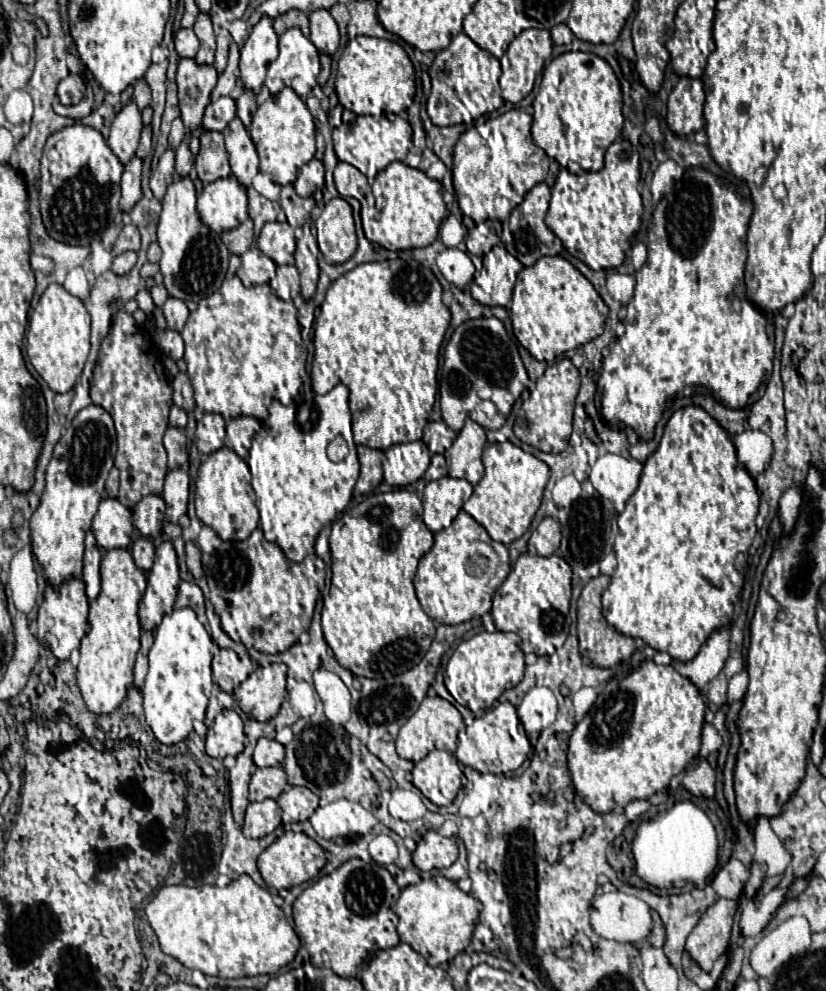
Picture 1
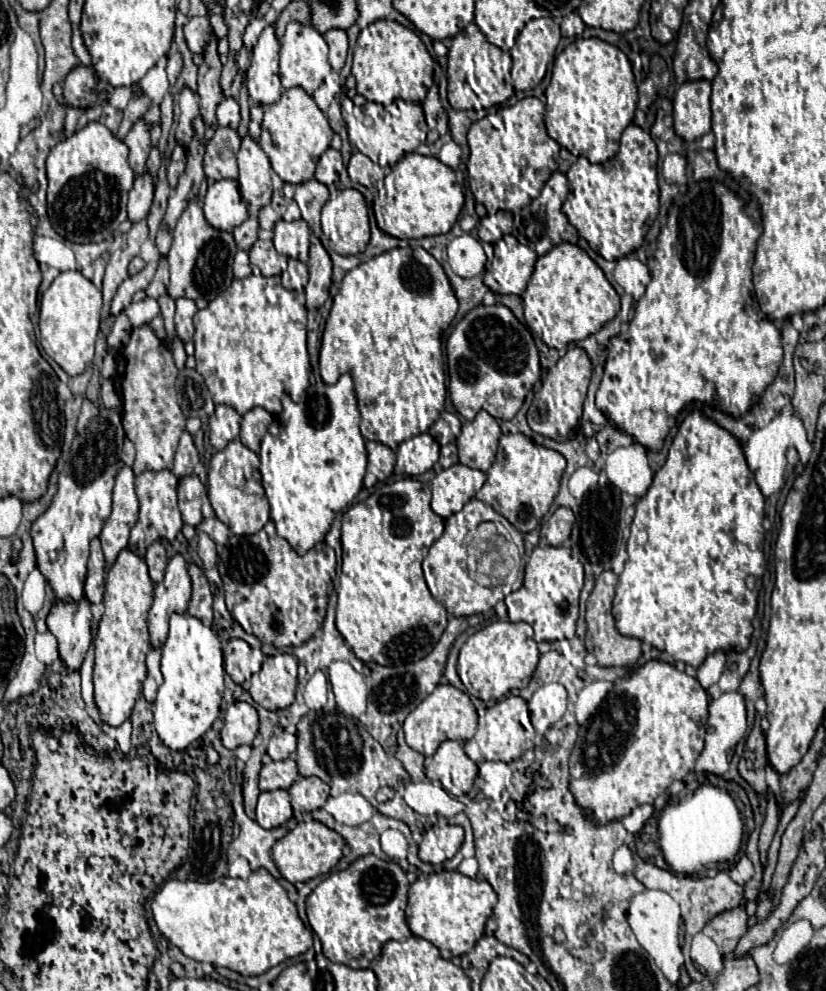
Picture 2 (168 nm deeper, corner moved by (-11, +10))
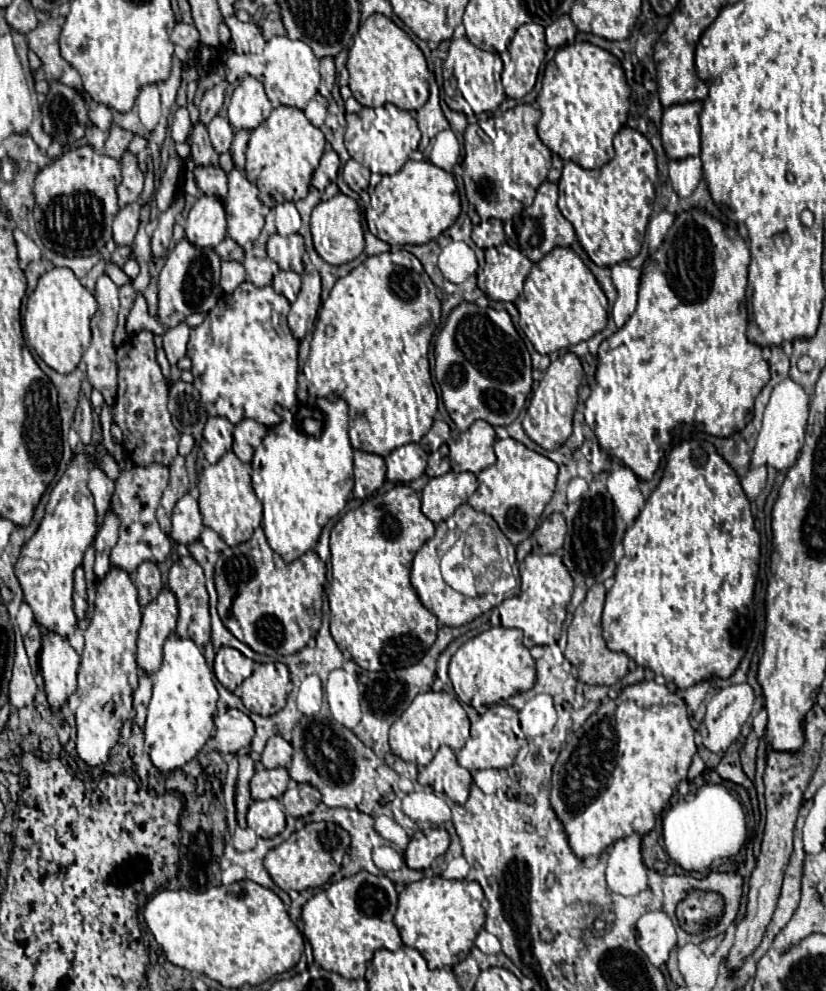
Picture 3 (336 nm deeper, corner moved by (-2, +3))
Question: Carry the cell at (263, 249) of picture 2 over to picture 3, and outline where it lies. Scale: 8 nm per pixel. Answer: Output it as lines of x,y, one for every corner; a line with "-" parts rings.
247,245
245,247
245,259
243,259
243,267
247,271
247,279
257,285
257,287
265,287
271,285
271,279
275,277
275,273
279,271
277,263
271,261
265,253
263,245

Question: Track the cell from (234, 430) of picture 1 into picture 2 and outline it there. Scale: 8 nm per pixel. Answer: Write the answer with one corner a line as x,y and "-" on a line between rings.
252,408
248,414
244,414
242,420
242,430
240,430
240,440
244,446
248,446
252,452
260,450
260,440
264,432
268,430
272,422
272,414
268,414
262,408

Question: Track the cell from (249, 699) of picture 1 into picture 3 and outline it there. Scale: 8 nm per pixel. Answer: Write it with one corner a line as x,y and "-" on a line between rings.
257,663
253,675
241,683
241,699
249,711
261,717
269,717
285,707
289,689
291,679
287,665

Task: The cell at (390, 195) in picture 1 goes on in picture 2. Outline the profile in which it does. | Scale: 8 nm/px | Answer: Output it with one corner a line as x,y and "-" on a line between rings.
416,152
406,154
385,177
384,185
386,192
374,198
373,211
378,227
396,238
446,234
464,206
464,192
454,170
434,156
420,156

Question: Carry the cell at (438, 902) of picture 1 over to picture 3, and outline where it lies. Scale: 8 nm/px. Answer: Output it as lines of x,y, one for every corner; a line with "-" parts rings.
439,875
425,877
417,883
407,885
399,895
395,925
401,933
403,943
415,947
431,969
443,969
461,963
469,955
477,933
483,929
485,907
487,901
479,883
449,881

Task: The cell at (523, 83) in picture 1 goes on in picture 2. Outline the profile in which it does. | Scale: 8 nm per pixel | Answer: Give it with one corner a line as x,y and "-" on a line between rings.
552,18
530,20
524,26
510,50
513,61
511,77
515,90
532,90
542,82
548,64
554,60
558,42
560,26

